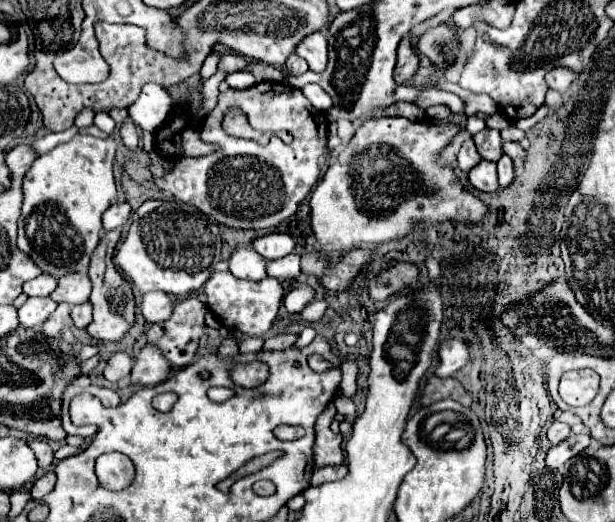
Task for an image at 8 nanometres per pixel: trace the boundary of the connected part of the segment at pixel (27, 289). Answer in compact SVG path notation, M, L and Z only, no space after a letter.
M38 275L36 279L30 279L30 281L26 281L24 283L24 293L28 295L28 297L46 297L46 295L50 295L54 289L56 289L56 279L52 279L52 275Z

